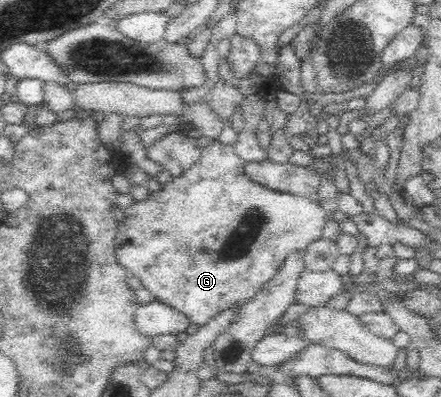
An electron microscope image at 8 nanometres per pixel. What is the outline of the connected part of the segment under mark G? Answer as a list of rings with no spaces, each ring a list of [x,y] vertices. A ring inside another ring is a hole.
[[[206,135],[197,138],[198,147],[201,147],[201,154],[196,163],[190,166],[182,175],[178,177],[163,176],[159,179],[160,189],[154,193],[149,193],[144,199],[130,202],[124,209],[124,215],[119,217],[115,235],[115,256],[117,262],[131,276],[138,277],[143,287],[148,289],[155,300],[173,307],[176,311],[186,314],[190,322],[198,327],[206,325],[211,319],[214,319],[222,311],[232,309],[232,307],[244,306],[250,299],[260,291],[266,283],[278,274],[281,267],[285,265],[286,259],[295,256],[298,251],[303,251],[310,243],[322,238],[326,219],[331,214],[324,210],[317,199],[310,196],[296,195],[294,192],[275,191],[273,188],[263,187],[260,183],[255,183],[249,179],[244,171],[244,160],[238,157],[234,151],[234,145],[224,145],[217,140],[211,140]]]

